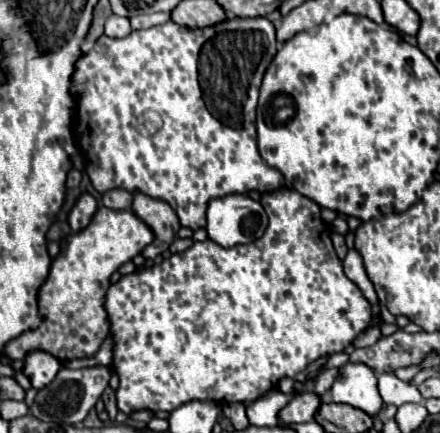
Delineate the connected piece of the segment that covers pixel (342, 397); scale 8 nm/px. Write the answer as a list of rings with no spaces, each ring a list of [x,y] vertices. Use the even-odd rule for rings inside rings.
[[[344,364],[340,368],[340,378],[332,384],[330,400],[350,404],[370,416],[384,404],[376,388],[376,374],[364,364]]]

